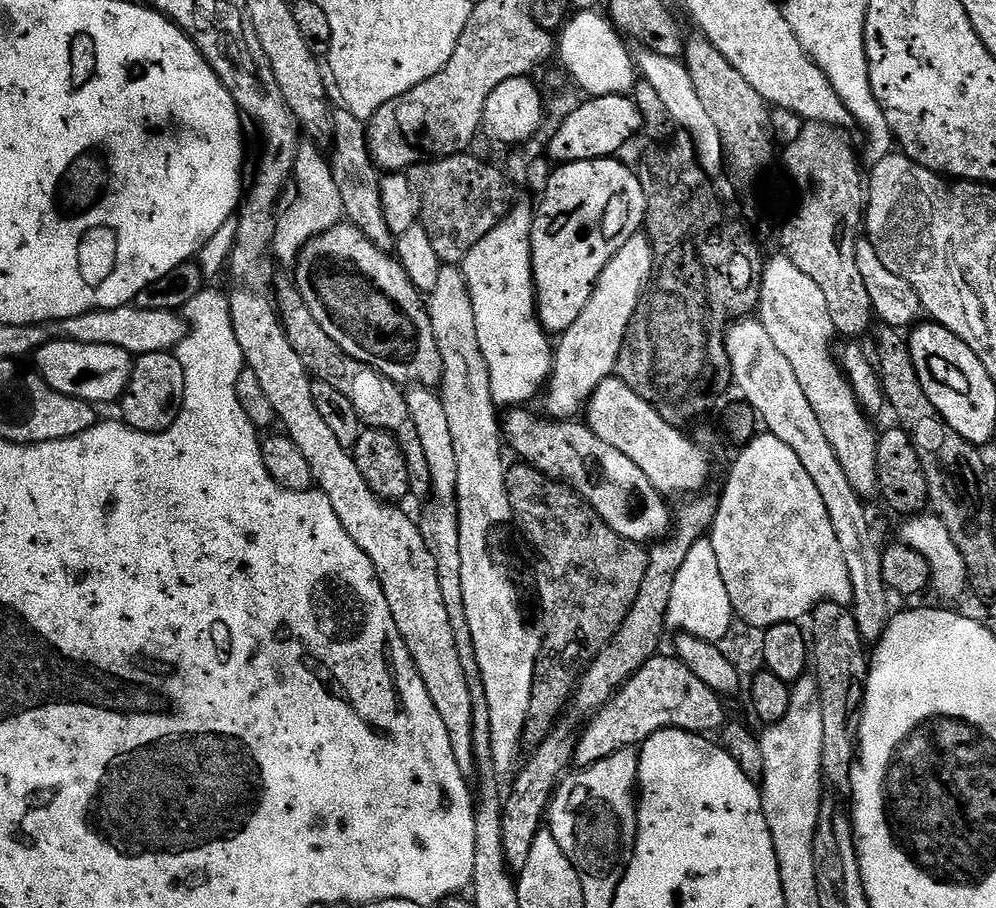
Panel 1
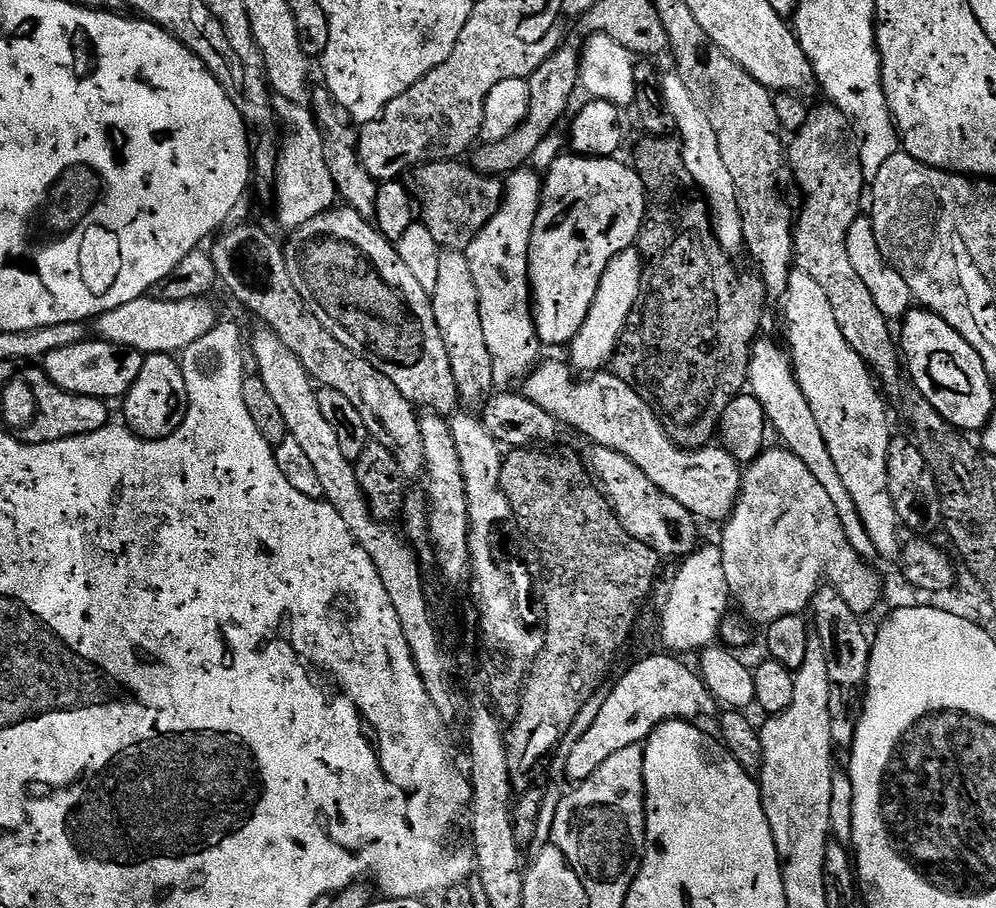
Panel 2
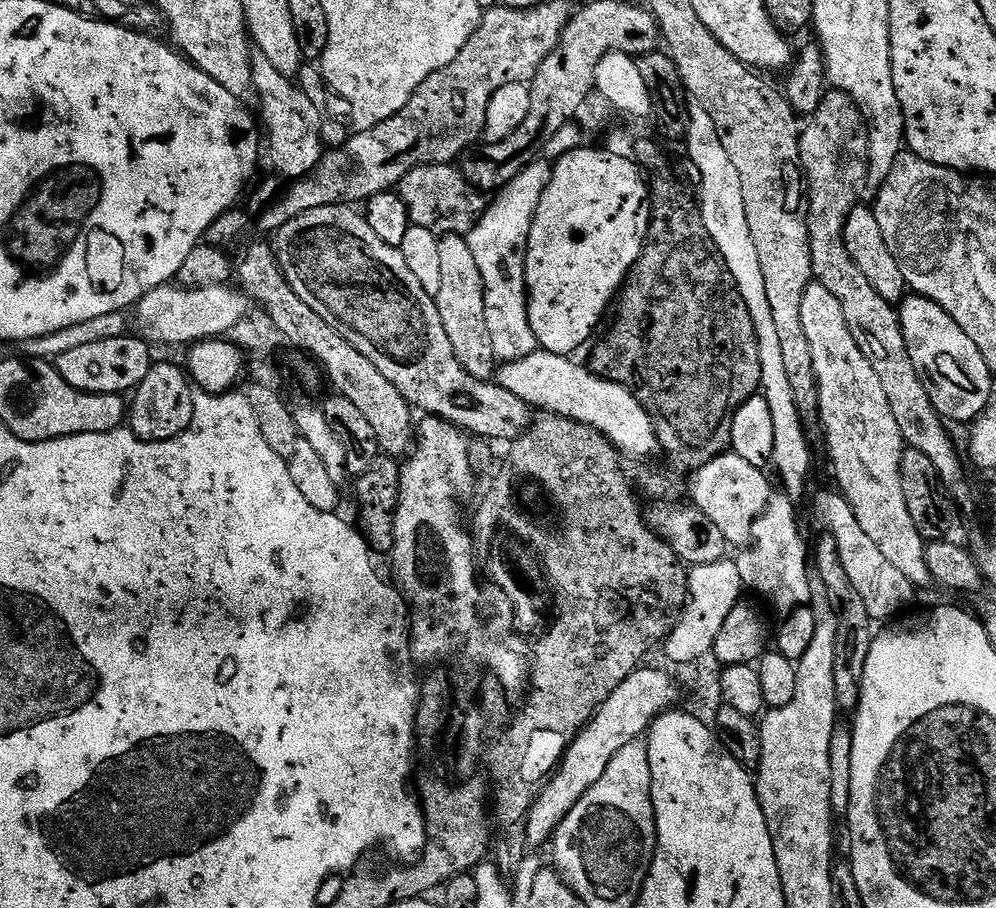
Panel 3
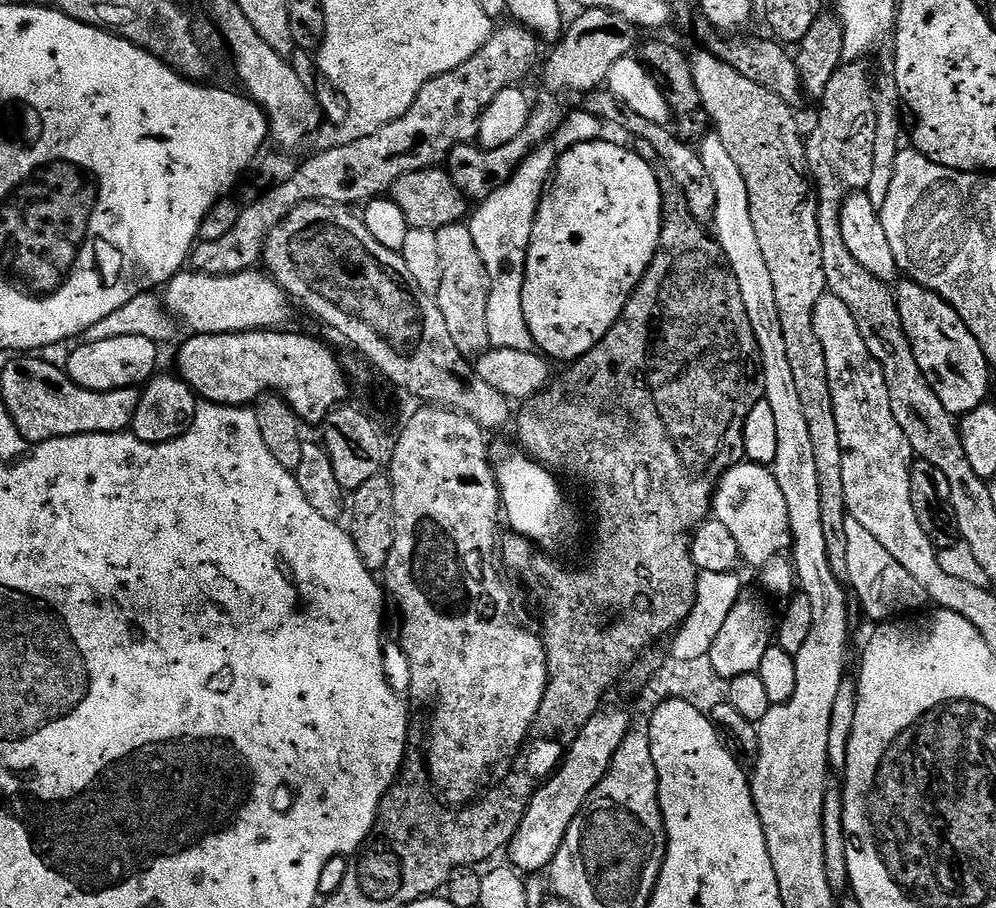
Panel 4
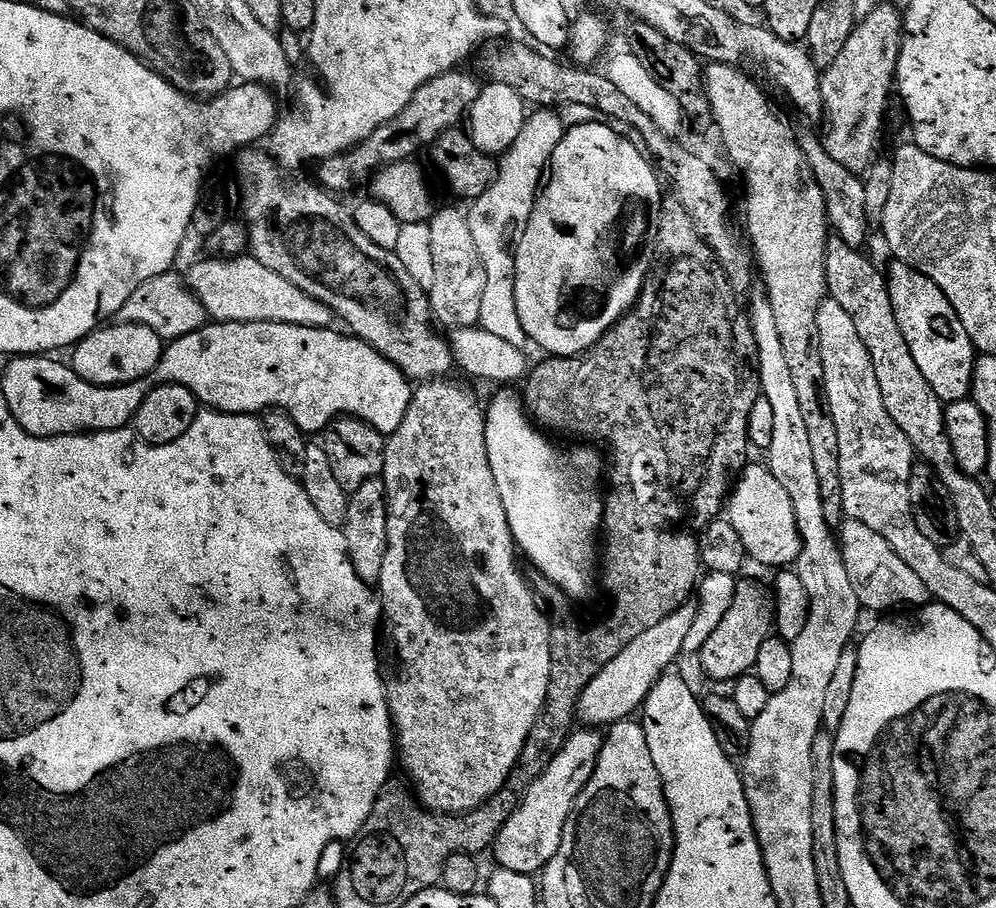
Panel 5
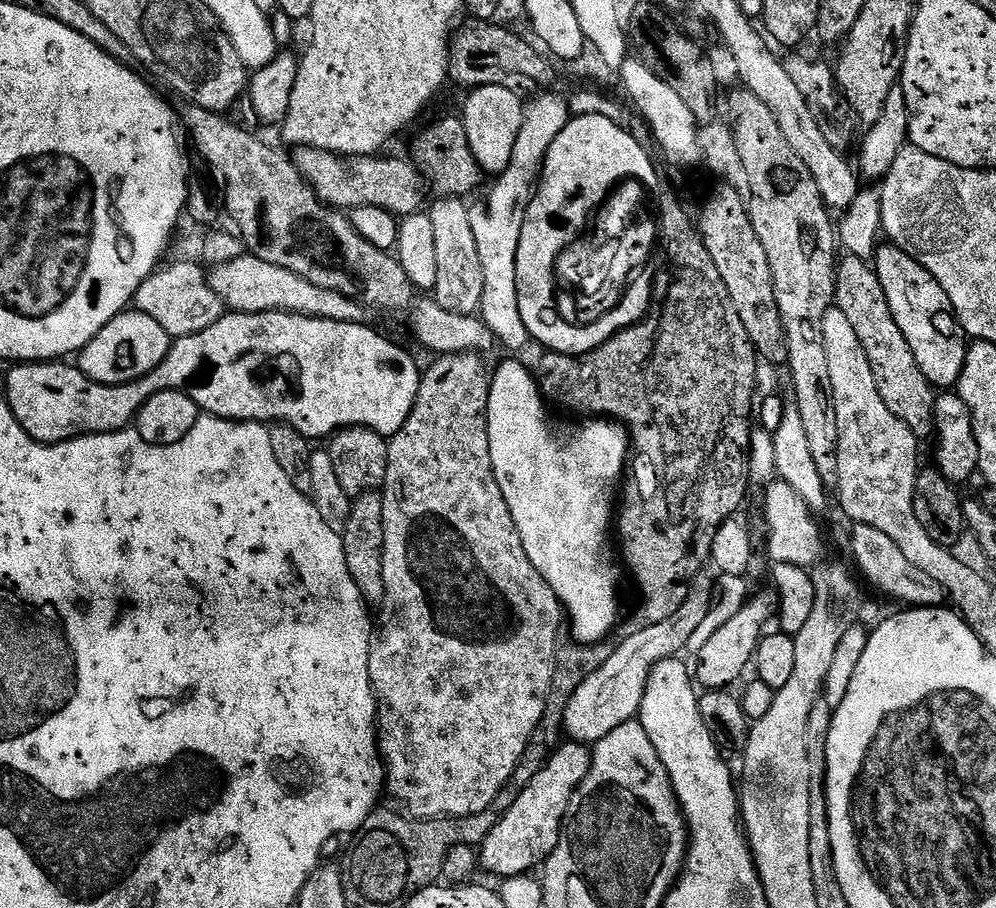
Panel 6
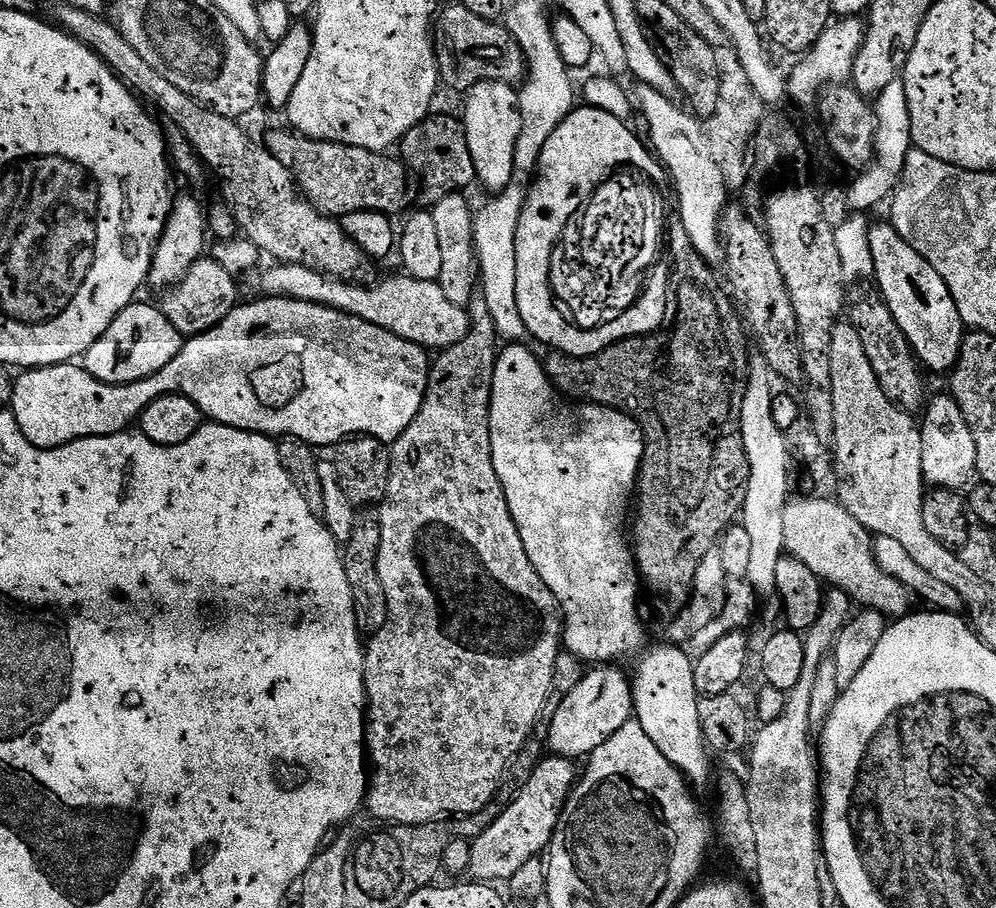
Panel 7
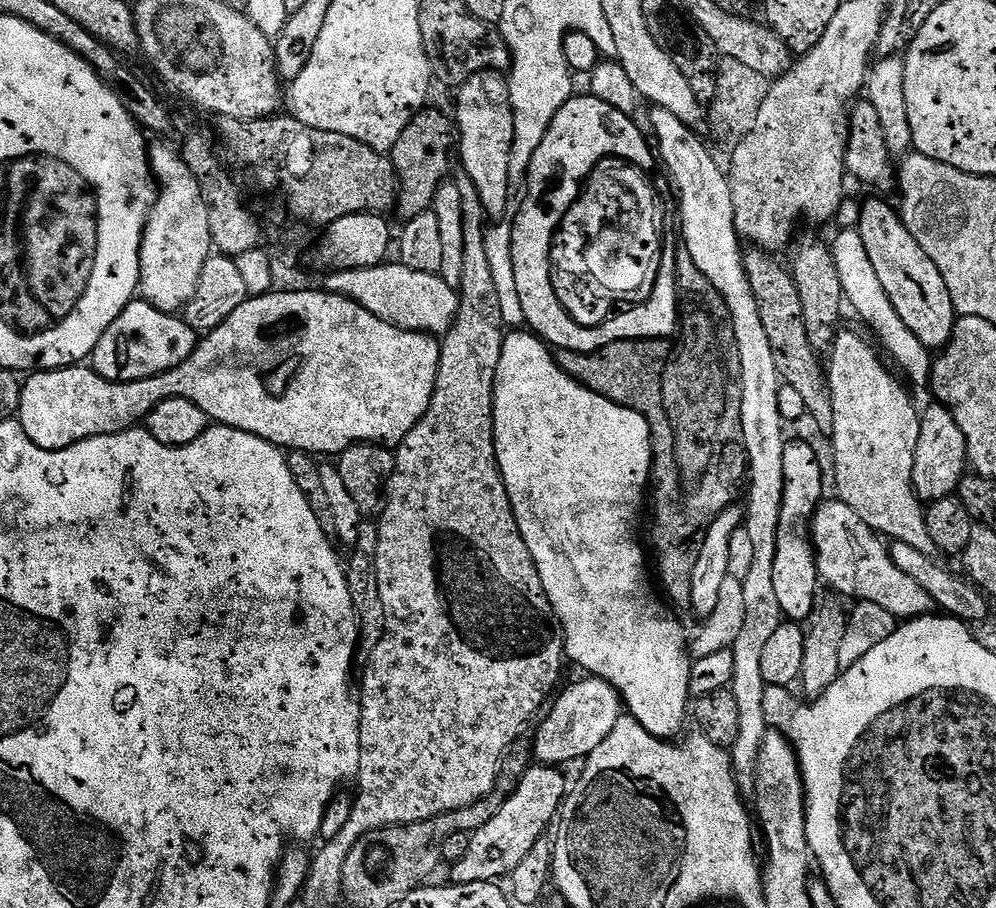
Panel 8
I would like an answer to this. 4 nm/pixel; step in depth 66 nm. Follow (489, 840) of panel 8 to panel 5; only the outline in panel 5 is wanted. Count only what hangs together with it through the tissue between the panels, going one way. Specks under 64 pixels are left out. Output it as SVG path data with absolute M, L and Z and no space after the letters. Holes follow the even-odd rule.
M588 726L581 729L581 732L580 729L573 731L556 757L548 763L548 769L524 793L506 826L502 826L494 845L496 864L499 867L535 877L543 873L554 854L558 854L558 846L562 846L562 834L566 830L572 805L590 782L604 745L604 736L596 733L599 731Z

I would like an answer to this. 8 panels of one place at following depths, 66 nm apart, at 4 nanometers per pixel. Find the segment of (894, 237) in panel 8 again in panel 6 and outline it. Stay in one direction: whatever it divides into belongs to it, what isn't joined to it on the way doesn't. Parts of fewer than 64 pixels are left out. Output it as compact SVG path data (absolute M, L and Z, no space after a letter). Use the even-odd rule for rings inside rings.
M888 242L877 247L874 257L876 277L886 290L886 302L890 302L890 314L898 322L898 330L910 342L914 358L918 358L918 370L926 374L933 389L948 390L956 386L962 374L963 364L970 345L964 327L958 322L946 290L938 286L934 274L922 267L905 249Z

